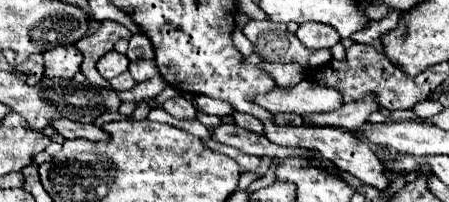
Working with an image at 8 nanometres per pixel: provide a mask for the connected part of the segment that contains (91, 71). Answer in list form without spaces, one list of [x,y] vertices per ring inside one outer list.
[[[104,20],[102,26],[94,34],[90,34],[90,36],[86,36],[86,38],[76,42],[76,48],[84,54],[82,74],[86,76],[87,82],[96,84],[100,88],[108,86],[108,82],[102,78],[94,64],[98,62],[98,58],[104,56],[104,52],[112,50],[118,40],[130,40],[130,38],[132,38],[132,34],[130,34],[128,28],[124,28],[118,22]]]

